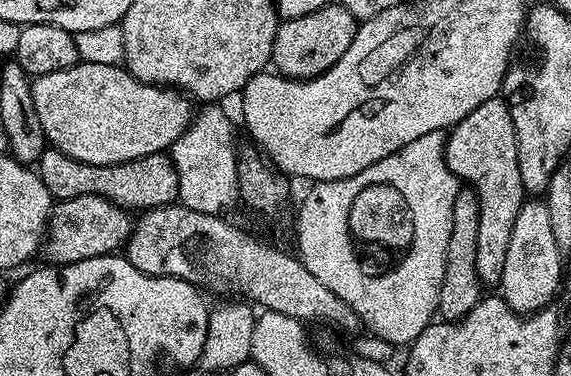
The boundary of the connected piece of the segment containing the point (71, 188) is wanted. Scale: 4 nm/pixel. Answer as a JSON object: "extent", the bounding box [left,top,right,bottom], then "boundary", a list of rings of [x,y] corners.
{"extent":[36,148,178,212],"boundary":[[[47,148],[36,163],[38,175],[48,188],[51,199],[61,200],[72,196],[102,196],[117,206],[131,212],[155,210],[157,206],[169,206],[178,197],[178,177],[169,153],[140,156],[120,164],[84,164],[72,160],[64,152]]]}

